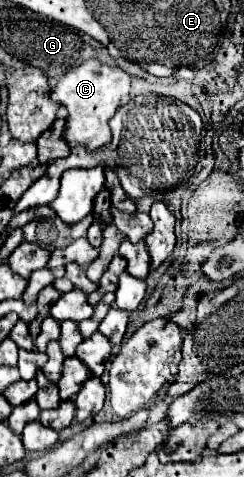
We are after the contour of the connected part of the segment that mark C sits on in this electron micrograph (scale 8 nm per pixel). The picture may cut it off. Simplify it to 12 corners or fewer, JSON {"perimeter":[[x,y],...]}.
{"perimeter":[[88,59],[52,85],[64,139],[96,151],[130,75]]}

